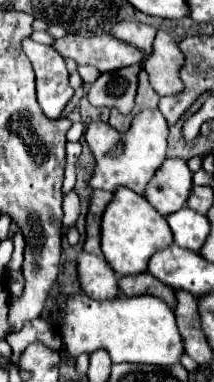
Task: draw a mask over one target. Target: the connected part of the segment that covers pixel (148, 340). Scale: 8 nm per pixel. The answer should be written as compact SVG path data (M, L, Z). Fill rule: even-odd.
M71 294L59 310L57 334L63 342L63 352L69 358L107 350L113 364L137 362L171 366L183 354L181 336L175 324L173 310L153 296L117 296L113 300L93 300L87 294Z

